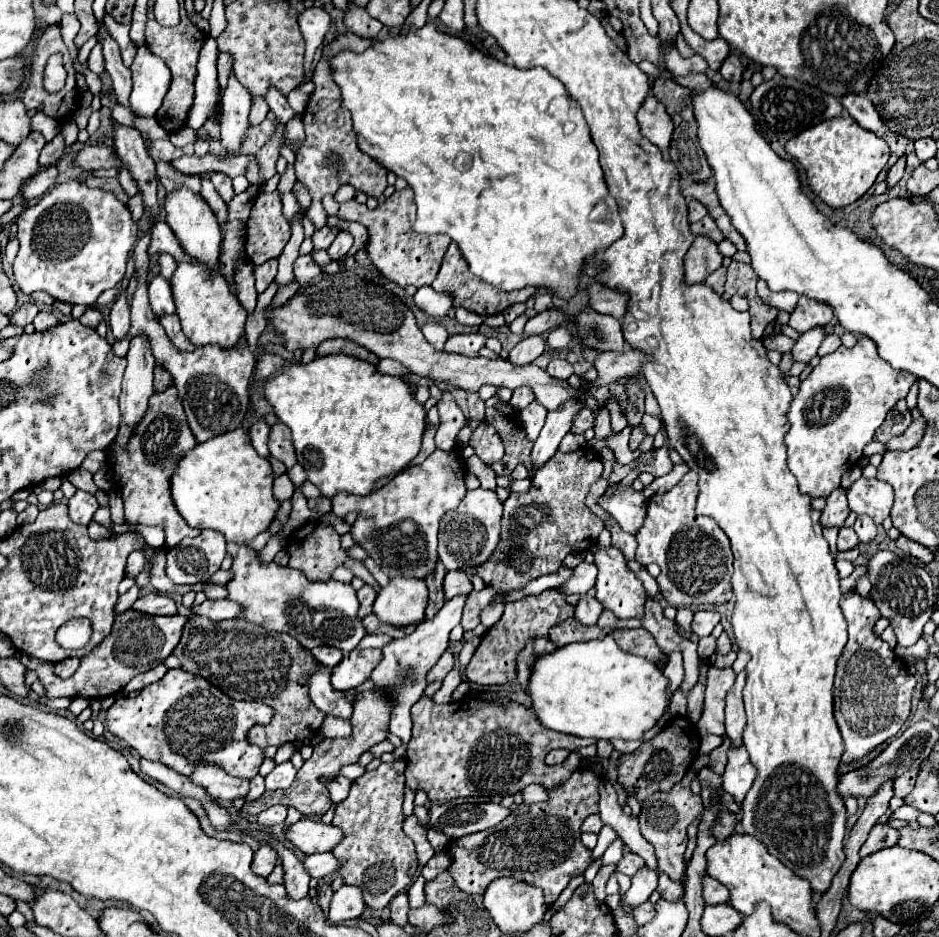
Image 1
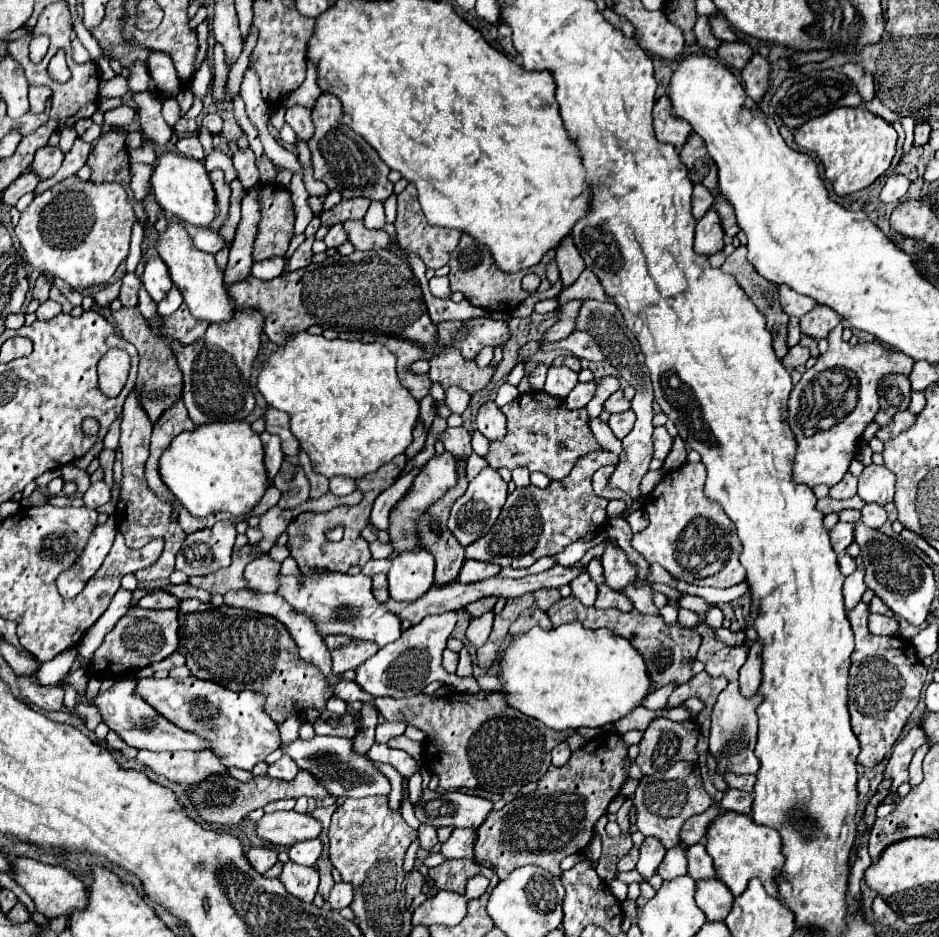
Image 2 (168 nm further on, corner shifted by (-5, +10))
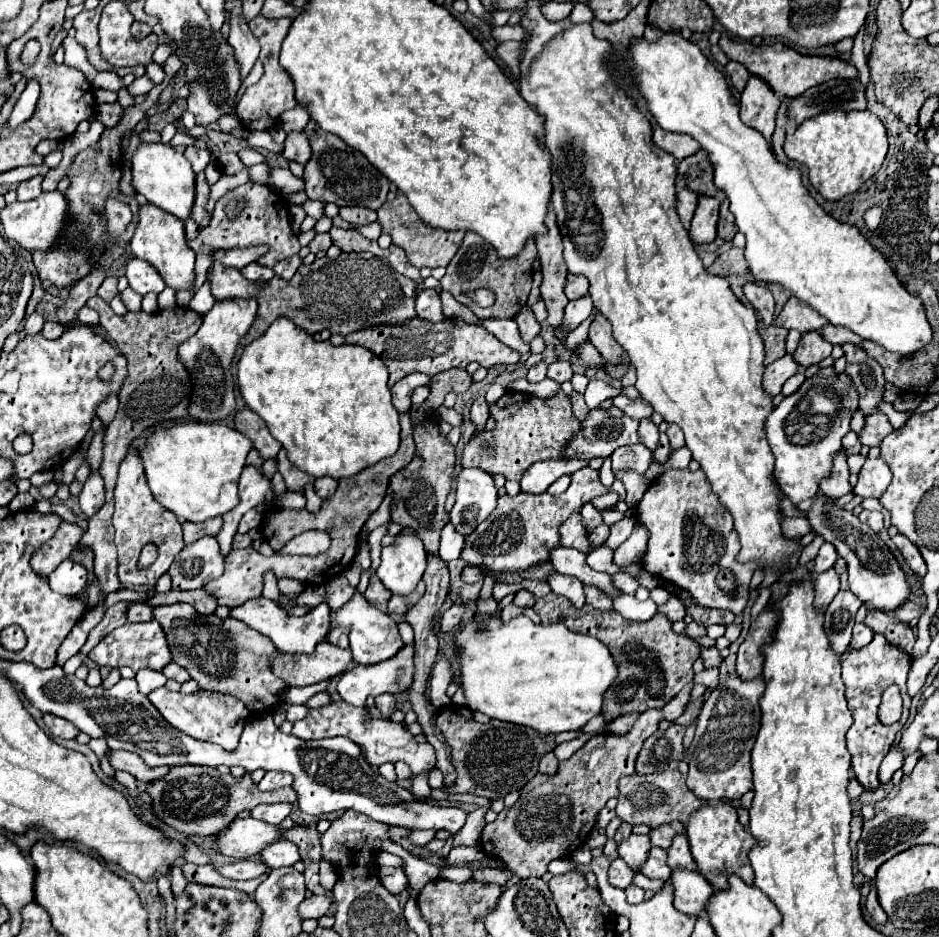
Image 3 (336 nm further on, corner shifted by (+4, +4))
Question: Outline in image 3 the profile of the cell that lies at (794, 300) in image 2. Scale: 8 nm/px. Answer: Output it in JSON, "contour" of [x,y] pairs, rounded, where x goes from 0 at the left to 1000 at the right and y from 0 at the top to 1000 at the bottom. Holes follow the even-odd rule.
{"contour":[[[840,317],[825,345],[836,351],[849,351],[851,355],[859,355],[859,353],[876,351],[879,338],[874,338],[866,330],[859,330],[859,326],[853,326],[847,317]]]}

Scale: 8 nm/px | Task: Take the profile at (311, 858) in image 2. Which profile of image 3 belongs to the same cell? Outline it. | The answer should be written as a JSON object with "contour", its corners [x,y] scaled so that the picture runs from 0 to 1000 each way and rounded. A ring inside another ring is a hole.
{"contour":[[[299,895],[291,902],[286,902],[286,906],[280,906],[278,919],[282,919],[282,923],[286,923],[289,927],[312,925],[316,919],[321,919],[321,910],[318,910],[318,904],[314,900]]]}

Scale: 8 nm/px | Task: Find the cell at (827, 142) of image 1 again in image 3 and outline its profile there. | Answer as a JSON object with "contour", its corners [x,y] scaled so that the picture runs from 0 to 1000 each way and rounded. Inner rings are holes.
{"contour":[[[883,118],[855,129],[845,144],[836,148],[836,163],[862,178],[864,197],[883,215],[894,215],[911,206],[940,176],[945,165],[945,138],[934,123],[925,118]],[[921,157],[921,168],[919,168]]]}

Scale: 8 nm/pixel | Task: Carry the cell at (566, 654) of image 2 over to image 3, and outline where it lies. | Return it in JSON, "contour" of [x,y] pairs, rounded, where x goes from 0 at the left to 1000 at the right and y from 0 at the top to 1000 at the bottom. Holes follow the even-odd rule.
{"contour":[[[531,656],[527,658],[506,658],[487,676],[487,691],[491,695],[491,733],[495,735],[497,755],[508,757],[523,767],[534,767],[551,774],[565,776],[576,784],[617,780],[625,769],[640,763],[640,748],[644,737],[653,731],[657,723],[657,710],[646,688],[632,678],[614,678],[602,667],[570,667],[561,658],[544,661],[536,665]]]}

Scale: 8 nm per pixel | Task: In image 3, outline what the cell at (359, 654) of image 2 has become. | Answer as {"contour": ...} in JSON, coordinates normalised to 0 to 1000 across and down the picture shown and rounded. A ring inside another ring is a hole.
{"contour":[[[342,684],[331,699],[306,699],[297,697],[291,701],[291,718],[306,731],[333,731],[357,720],[363,720],[376,705],[374,693],[363,693]]]}

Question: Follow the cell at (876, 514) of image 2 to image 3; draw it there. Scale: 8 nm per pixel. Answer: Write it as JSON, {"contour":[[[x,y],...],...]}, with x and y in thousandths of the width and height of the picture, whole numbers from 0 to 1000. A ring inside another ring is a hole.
{"contour":[[[917,545],[915,554],[917,554],[917,558],[925,560],[932,569],[936,569],[940,565],[940,550],[936,545]]]}

